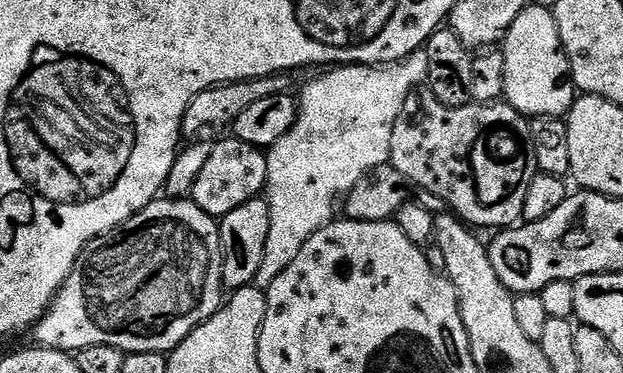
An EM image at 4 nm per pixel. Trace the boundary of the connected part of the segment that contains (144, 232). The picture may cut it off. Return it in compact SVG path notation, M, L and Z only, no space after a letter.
M161 197L155 202L151 202L146 208L142 208L130 220L126 220L120 226L116 226L110 232L98 236L93 242L88 242L84 251L76 258L74 268L70 276L62 284L62 288L56 293L56 298L51 306L42 315L40 321L34 327L35 345L45 346L51 350L63 350L65 352L75 352L94 348L95 346L109 346L124 351L125 355L137 354L138 352L158 352L167 355L175 350L194 328L202 325L210 316L214 316L226 301L226 291L224 288L224 250L220 247L220 228L217 219L212 218L198 204L191 200L181 200L179 198Z

